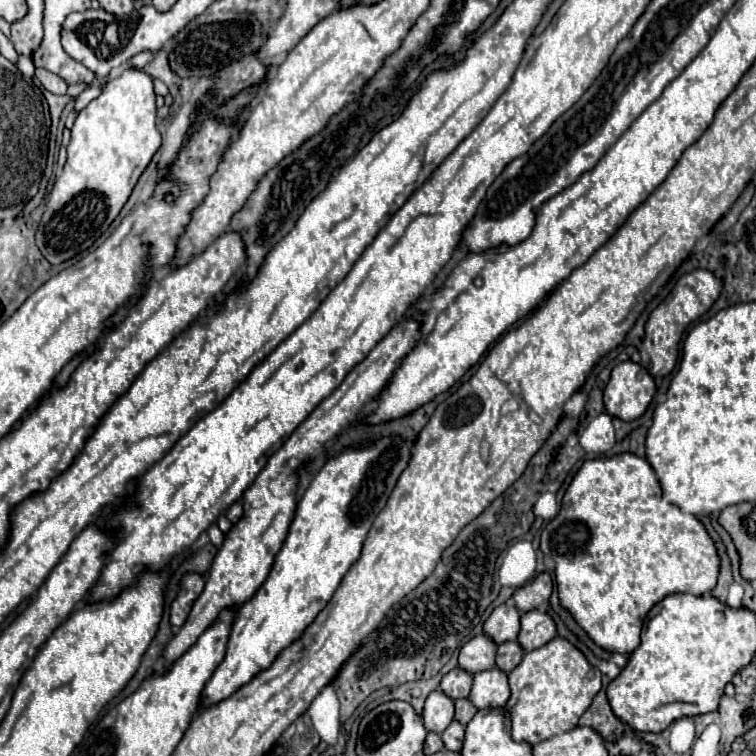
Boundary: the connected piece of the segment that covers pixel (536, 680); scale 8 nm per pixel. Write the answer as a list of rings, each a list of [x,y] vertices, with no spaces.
[[[562,637],[524,653],[522,661],[508,673],[508,685],[510,697],[504,711],[510,717],[510,737],[530,745],[574,729],[580,715],[590,707],[594,693],[602,687],[600,675],[596,675],[586,657]]]

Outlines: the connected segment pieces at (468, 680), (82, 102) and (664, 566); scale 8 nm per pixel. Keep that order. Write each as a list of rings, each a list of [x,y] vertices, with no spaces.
[[[452,669],[440,679],[440,691],[444,691],[450,699],[462,699],[468,697],[472,685],[472,675],[464,669]]]
[[[88,87],[88,89],[84,89],[84,91],[74,99],[74,109],[76,109],[76,111],[82,111],[94,97],[98,97],[98,93],[100,93],[100,87]]]
[[[620,453],[614,457],[606,457],[606,459],[588,459],[582,463],[582,467],[578,469],[578,473],[574,475],[572,483],[568,485],[562,505],[560,505],[560,513],[546,523],[546,527],[542,529],[540,535],[540,549],[544,555],[552,557],[556,567],[554,567],[554,581],[558,587],[558,599],[560,599],[560,607],[564,607],[574,621],[586,631],[586,635],[602,649],[610,651],[610,653],[622,653],[628,655],[638,647],[638,637],[642,631],[642,623],[646,613],[658,603],[662,601],[662,597],[666,595],[674,595],[674,593],[692,593],[692,595],[708,595],[718,579],[718,567],[720,567],[720,559],[716,553],[716,547],[712,543],[712,539],[708,537],[706,529],[702,527],[702,523],[688,513],[682,513],[676,505],[666,505],[662,503],[662,489],[658,483],[658,477],[654,473],[654,469],[650,467],[650,463],[642,457],[636,457],[632,453]]]

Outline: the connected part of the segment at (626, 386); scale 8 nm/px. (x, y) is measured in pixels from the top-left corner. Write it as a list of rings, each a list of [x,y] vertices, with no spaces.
[[[622,361],[612,369],[612,377],[604,389],[604,405],[612,417],[618,417],[622,421],[634,421],[646,411],[654,393],[656,393],[654,377],[642,365],[634,361]]]

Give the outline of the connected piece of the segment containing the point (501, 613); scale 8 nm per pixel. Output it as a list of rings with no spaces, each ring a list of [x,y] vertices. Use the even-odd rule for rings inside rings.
[[[508,599],[504,605],[498,605],[484,621],[482,629],[484,629],[484,635],[488,635],[496,645],[514,641],[520,629],[520,615],[518,615],[518,609],[514,609],[514,601]]]

